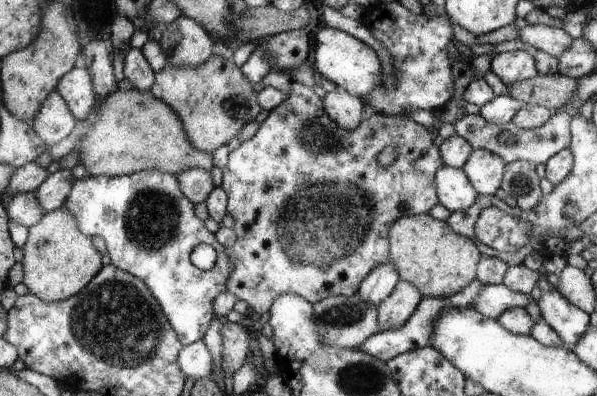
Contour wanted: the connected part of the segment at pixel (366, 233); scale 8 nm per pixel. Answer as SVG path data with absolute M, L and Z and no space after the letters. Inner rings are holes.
M292 81L290 95L279 106L269 111L269 115L251 139L243 141L238 148L230 152L227 166L222 170L222 180L219 185L227 194L227 212L235 220L232 229L237 234L235 244L228 248L229 260L233 260L233 274L229 278L228 292L239 300L247 302L253 319L265 314L266 310L273 306L275 298L282 294L306 297L311 304L325 297L353 296L373 268L390 260L391 248L388 236L391 234L392 223L404 216L427 214L439 202L439 194L436 192L436 172L445 164L440 156L440 149L433 143L434 135L411 117L387 116L381 113L363 120L353 132L341 130L337 123L325 114L323 101L313 88ZM389 146L397 150L397 158L390 166L381 166L377 162L377 156Z

